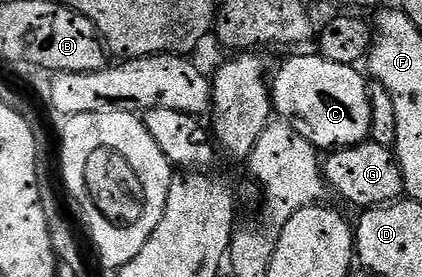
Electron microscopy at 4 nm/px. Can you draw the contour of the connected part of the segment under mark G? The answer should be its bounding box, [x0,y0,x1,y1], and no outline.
[322,141,404,209]

